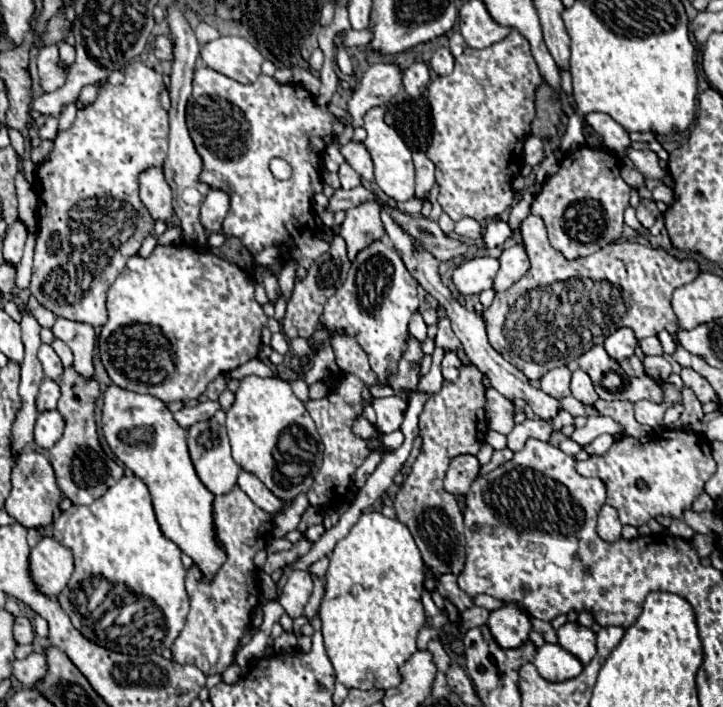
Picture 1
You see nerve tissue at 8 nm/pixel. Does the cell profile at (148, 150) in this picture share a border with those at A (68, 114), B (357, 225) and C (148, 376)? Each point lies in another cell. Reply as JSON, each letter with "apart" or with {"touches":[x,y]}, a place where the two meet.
{"A":{"touches":[71,123]},"B":"apart","C":{"touches":[111,285]}}

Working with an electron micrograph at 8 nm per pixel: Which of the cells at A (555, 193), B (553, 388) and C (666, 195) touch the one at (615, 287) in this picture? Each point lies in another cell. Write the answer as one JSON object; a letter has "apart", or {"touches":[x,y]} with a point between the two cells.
{"A":{"touches":[560,252]},"B":{"touches":[551,369]},"C":"apart"}

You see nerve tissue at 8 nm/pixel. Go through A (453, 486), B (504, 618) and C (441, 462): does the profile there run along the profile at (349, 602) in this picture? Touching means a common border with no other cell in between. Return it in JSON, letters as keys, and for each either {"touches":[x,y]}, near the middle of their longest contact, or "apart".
{"A":"apart","B":"apart","C":{"touches":[413,538]}}

